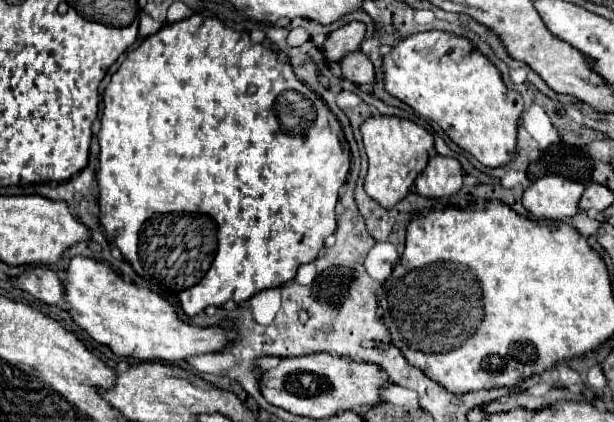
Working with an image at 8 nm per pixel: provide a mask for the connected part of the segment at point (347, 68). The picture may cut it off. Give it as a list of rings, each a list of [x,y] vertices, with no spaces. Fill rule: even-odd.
[[[363,52],[349,54],[339,64],[341,64],[343,76],[347,80],[351,80],[353,84],[357,84],[357,86],[363,86],[363,84],[371,84],[373,86],[375,84],[373,64],[371,64],[371,60]]]

